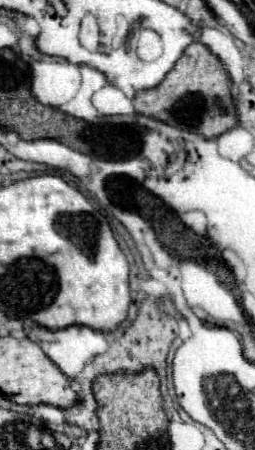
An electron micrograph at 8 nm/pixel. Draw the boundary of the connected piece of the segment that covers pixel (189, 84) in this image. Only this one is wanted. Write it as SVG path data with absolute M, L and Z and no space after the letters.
M196 41L184 51L176 67L166 75L160 85L156 85L154 89L140 91L132 103L136 113L140 115L160 119L180 129L202 133L204 137L218 137L224 131L236 127L238 123L234 99L230 95L230 85L232 81L224 71L220 59L212 55L204 43Z

